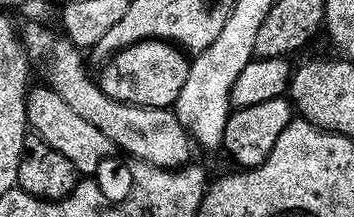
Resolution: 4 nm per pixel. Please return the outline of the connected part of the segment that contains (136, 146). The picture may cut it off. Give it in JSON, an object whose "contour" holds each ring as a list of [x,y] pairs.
{"contour":[[[30,25],[27,29],[23,28],[20,33],[21,40],[26,46],[27,53],[35,62],[50,60],[50,81],[49,88],[56,91],[56,95],[60,95],[60,99],[64,99],[64,103],[68,103],[68,107],[72,107],[72,111],[76,111],[76,115],[80,115],[88,123],[92,123],[92,127],[96,127],[104,135],[108,135],[108,139],[112,139],[115,150],[131,153],[142,165],[152,165],[155,169],[172,169],[181,170],[183,167],[189,166],[190,161],[190,145],[192,146],[192,138],[178,121],[177,112],[168,109],[149,109],[148,107],[136,107],[135,105],[125,105],[116,99],[108,99],[108,95],[104,95],[101,84],[97,80],[90,78],[90,73],[86,70],[86,61],[83,50],[71,45],[65,39],[57,41],[54,33],[50,29],[45,29],[42,25]]]}

